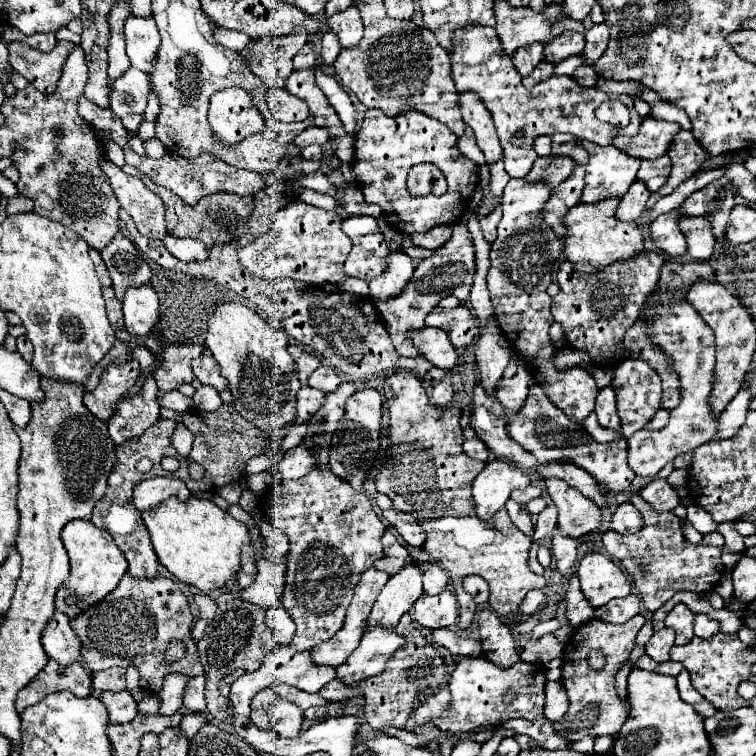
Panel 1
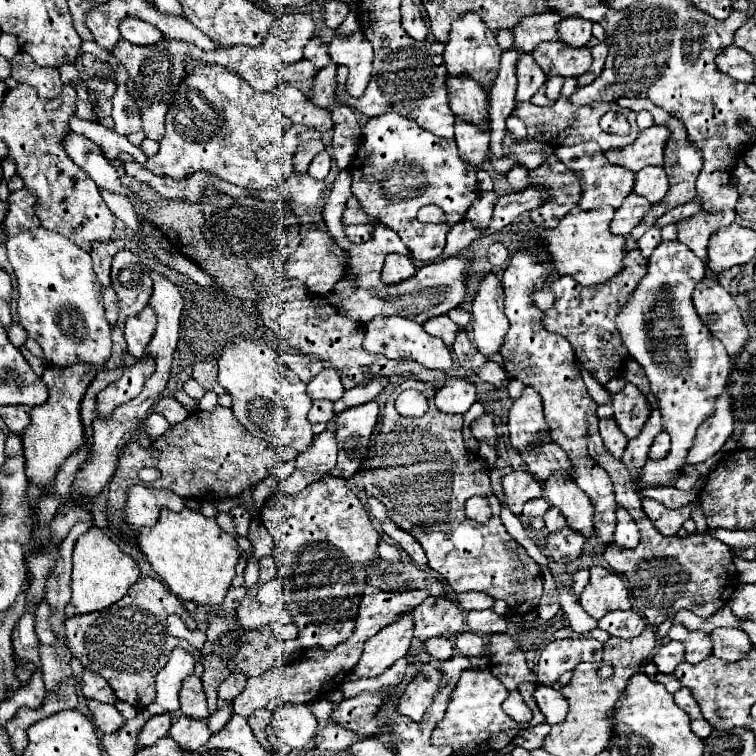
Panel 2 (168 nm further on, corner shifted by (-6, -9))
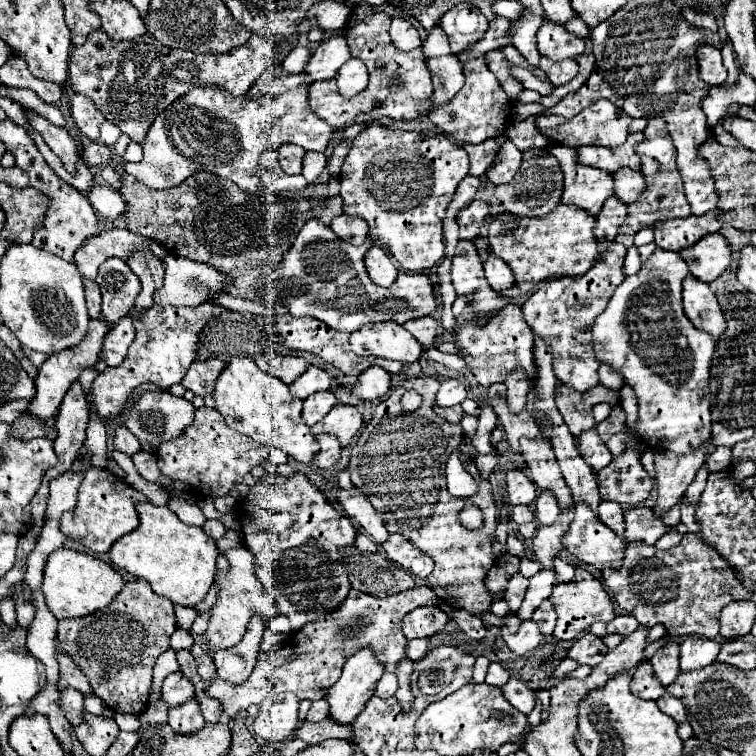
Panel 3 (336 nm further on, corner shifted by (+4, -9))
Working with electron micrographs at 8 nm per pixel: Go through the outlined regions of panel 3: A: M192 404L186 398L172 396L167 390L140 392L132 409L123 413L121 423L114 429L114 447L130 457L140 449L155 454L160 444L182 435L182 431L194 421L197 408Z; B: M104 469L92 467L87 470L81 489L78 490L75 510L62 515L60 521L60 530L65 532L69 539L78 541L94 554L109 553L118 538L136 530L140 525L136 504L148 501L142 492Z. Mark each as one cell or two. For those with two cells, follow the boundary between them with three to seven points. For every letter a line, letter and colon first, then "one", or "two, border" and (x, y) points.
A: two, border (120, 423), (137, 439), (141, 448)
B: one

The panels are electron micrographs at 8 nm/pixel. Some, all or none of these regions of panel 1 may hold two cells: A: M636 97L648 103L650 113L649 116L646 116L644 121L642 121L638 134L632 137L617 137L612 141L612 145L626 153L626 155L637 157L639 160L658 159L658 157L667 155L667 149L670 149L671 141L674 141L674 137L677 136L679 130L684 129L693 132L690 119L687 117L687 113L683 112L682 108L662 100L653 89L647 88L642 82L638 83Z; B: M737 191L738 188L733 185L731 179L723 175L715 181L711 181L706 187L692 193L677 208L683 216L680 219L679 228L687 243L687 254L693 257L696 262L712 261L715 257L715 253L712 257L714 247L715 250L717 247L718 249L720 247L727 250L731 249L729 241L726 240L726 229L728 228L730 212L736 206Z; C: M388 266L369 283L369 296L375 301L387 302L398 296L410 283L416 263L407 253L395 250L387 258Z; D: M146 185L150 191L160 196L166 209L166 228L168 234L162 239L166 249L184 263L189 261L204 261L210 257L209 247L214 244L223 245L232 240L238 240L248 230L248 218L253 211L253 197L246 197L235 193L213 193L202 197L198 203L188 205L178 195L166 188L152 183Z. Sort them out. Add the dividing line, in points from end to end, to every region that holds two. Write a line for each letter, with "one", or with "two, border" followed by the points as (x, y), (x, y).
A: two, border (649, 116), (661, 120), (675, 121), (681, 128)
B: two, border (683, 216), (703, 216), (710, 224), (711, 233), (717, 246)
C: one
D: two, border (168, 234), (175, 237), (198, 238), (208, 247)

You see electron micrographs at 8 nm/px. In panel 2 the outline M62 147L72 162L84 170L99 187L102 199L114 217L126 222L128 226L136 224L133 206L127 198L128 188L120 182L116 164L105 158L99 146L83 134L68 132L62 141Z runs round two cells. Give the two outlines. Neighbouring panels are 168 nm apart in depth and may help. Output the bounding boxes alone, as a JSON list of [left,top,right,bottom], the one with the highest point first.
[[62,132,129,197],[100,189,136,226]]

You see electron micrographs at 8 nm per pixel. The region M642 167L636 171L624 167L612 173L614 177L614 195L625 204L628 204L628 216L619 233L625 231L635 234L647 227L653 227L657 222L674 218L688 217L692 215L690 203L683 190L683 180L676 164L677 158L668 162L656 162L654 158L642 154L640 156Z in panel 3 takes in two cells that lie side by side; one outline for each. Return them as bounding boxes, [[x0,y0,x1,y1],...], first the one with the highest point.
[[619,154,692,234],[612,167,646,204]]

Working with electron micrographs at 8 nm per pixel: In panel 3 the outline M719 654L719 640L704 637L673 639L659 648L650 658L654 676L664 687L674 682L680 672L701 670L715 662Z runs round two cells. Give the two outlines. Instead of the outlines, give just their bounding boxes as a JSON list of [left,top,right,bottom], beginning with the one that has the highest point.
[[679,637,719,672],[650,639,681,687]]

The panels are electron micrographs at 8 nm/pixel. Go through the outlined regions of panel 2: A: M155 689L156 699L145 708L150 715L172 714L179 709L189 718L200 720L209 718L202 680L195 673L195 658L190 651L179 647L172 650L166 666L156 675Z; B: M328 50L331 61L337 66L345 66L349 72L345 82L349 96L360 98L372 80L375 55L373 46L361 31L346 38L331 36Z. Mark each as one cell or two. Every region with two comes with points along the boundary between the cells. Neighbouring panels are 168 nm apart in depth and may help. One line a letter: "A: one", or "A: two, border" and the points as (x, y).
A: two, border (194, 673), (189, 673), (181, 680), (178, 691), (179, 708)
B: one

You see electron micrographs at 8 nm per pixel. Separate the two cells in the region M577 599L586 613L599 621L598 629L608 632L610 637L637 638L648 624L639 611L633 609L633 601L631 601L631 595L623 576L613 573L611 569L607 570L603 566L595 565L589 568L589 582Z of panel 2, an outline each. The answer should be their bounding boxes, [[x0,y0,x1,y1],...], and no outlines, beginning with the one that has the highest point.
[[577,566,633,621],[597,609,647,639]]

